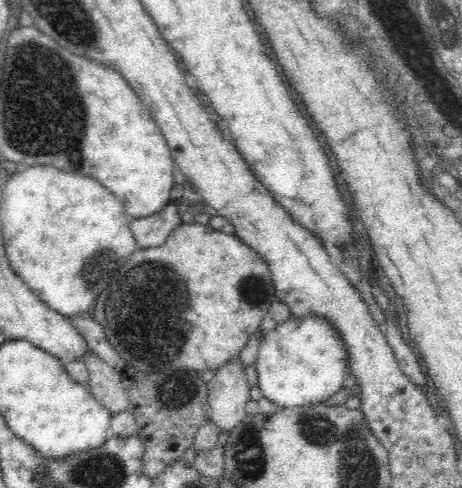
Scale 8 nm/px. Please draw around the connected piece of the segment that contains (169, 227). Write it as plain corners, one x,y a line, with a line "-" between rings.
169,200
160,211
143,218
130,219
130,228
138,247
155,247
165,243
168,235
182,223
177,200

